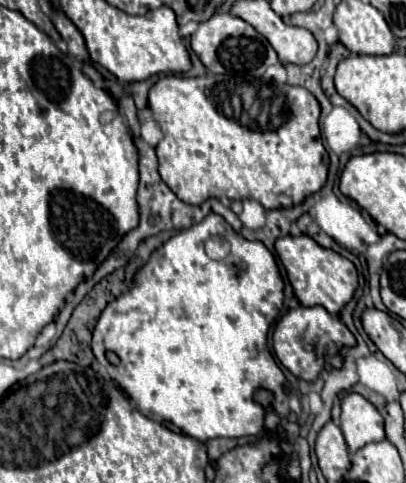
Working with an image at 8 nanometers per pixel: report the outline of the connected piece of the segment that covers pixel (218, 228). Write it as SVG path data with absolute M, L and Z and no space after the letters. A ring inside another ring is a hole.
M208 214L202 222L190 226L190 228L184 228L180 230L178 234L174 234L172 238L168 238L160 248L156 248L150 256L150 260L136 272L134 280L132 280L132 286L122 292L116 300L112 300L100 314L98 322L96 322L96 328L94 328L94 338L92 338L92 352L94 356L100 360L100 364L108 370L110 378L116 380L120 384L120 388L126 392L126 396L130 398L130 402L148 418L156 420L156 422L168 422L176 428L180 428L184 434L196 438L196 440L214 440L214 438L242 438L242 436L252 436L252 434L258 434L260 428L264 428L264 408L254 400L254 392L258 388L262 390L268 390L272 392L274 396L274 408L276 412L280 414L280 418L286 420L290 408L288 408L288 400L290 396L284 392L284 372L278 368L276 360L272 358L270 350L268 350L268 330L272 326L272 322L276 320L280 308L282 308L282 298L284 298L284 282L280 278L280 272L278 272L278 266L274 262L274 256L268 252L268 248L258 242L258 240L246 240L242 234L238 234L236 230L232 230L232 226L218 214ZM220 234L222 238L226 238L230 242L230 254L218 262L218 260L210 260L204 252L204 242L210 238L210 236L216 236ZM106 350L112 350L118 354L120 358L120 364L118 366L112 366L108 360L106 360Z

